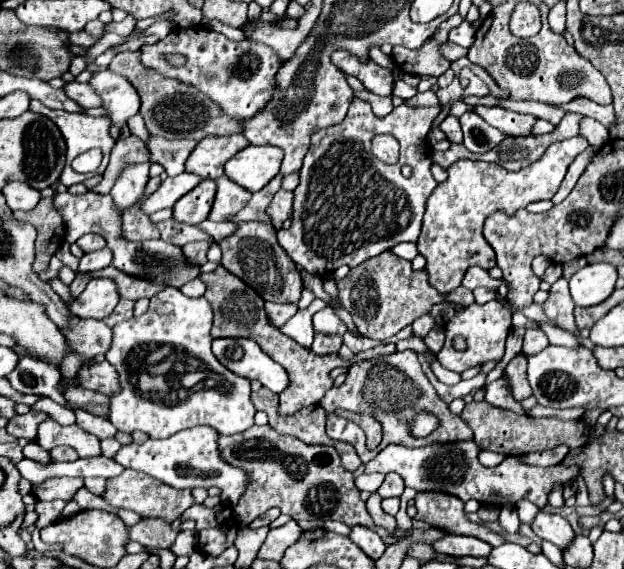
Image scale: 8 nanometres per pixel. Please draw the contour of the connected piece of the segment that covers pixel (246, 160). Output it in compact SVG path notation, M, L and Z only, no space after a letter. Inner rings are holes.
M248 145L226 163L226 175L248 191L260 191L278 171L284 151L272 145Z

